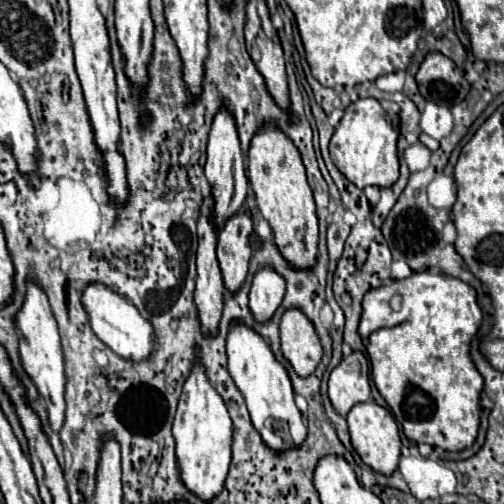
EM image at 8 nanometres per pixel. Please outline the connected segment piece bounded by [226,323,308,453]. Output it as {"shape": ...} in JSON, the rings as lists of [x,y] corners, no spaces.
{"shape":[[[234,323],[228,333],[226,349],[228,349],[228,371],[236,387],[244,395],[250,421],[254,429],[260,433],[266,447],[270,447],[276,453],[300,447],[306,439],[308,427],[306,427],[302,413],[298,411],[294,403],[294,391],[288,379],[288,373],[274,359],[274,353],[270,351],[268,343],[256,331],[248,329],[246,325]]]}

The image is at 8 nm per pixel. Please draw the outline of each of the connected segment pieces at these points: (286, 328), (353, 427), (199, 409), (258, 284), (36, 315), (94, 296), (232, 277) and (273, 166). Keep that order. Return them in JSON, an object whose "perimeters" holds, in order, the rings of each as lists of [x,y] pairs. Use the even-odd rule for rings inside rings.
{"perimeters":[[[[288,309],[280,323],[280,349],[300,377],[314,373],[322,359],[322,345],[314,325],[298,309]]],[[[366,401],[366,403],[358,403],[350,409],[350,413],[346,415],[348,421],[348,431],[350,431],[350,441],[352,447],[356,449],[356,453],[360,455],[360,459],[370,465],[374,471],[390,477],[394,473],[394,469],[398,467],[398,459],[400,459],[400,437],[398,437],[398,425],[394,421],[394,417],[390,415],[388,409],[380,407],[374,401]]],[[[194,365],[190,377],[184,383],[178,411],[172,425],[172,435],[176,441],[176,459],[180,467],[180,479],[190,493],[202,501],[214,499],[226,481],[230,455],[232,455],[232,421],[222,397],[210,385],[204,367]]],[[[264,267],[254,275],[248,307],[254,315],[254,319],[258,319],[258,323],[266,323],[272,319],[274,311],[282,303],[284,287],[286,287],[284,279],[270,267]]],[[[34,283],[28,285],[26,301],[18,313],[16,325],[20,329],[20,359],[22,359],[24,371],[30,375],[30,379],[38,387],[40,395],[46,399],[46,409],[50,413],[50,427],[52,427],[52,431],[58,433],[58,429],[64,423],[64,411],[66,411],[66,403],[64,403],[64,385],[66,385],[64,353],[62,353],[62,345],[60,345],[56,319],[50,311],[50,305],[48,305],[48,297]]],[[[92,283],[86,287],[86,291],[82,295],[82,303],[84,303],[84,309],[90,317],[90,325],[92,325],[94,333],[114,353],[118,353],[124,359],[132,359],[132,361],[142,361],[152,353],[152,349],[154,349],[152,325],[148,321],[144,321],[142,315],[138,313],[138,309],[132,303],[128,303],[122,295],[114,293],[112,289],[108,289],[100,283]]],[[[248,213],[230,217],[218,231],[216,257],[222,271],[224,287],[230,293],[236,293],[246,279],[248,261],[252,255],[248,237],[252,235],[252,231],[252,219]]],[[[266,123],[252,139],[248,151],[248,177],[256,195],[258,211],[268,221],[282,257],[294,269],[304,271],[314,267],[318,255],[318,217],[312,189],[306,181],[306,169],[294,143],[270,123]]]]}

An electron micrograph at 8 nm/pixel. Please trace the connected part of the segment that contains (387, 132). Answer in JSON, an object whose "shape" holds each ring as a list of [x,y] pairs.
{"shape":[[[358,99],[354,101],[340,119],[332,139],[330,139],[330,157],[340,173],[350,179],[356,187],[364,189],[368,185],[390,187],[398,179],[398,127],[388,123],[386,111],[376,99]]]}

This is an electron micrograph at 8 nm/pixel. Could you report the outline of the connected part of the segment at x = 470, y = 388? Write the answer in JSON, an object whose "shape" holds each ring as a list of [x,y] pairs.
{"shape":[[[424,271],[368,291],[362,301],[390,301],[394,293],[402,295],[402,307],[400,311],[390,307],[390,327],[378,327],[382,321],[376,321],[376,311],[360,317],[358,333],[370,357],[374,385],[408,439],[446,451],[462,451],[478,435],[478,403],[484,387],[468,353],[470,339],[482,321],[476,291],[456,277]]]}

